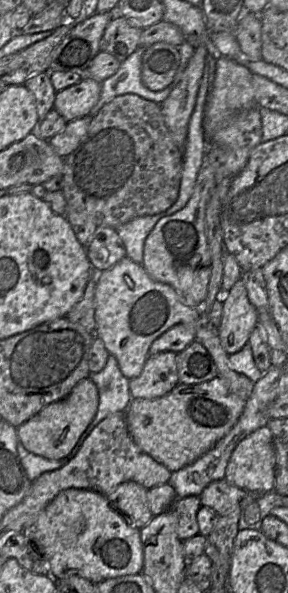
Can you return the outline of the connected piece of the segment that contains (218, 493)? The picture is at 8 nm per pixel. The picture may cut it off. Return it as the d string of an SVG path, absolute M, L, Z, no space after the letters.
M223 479L211 482L199 495L199 499L203 507L219 516L231 512L247 493Z

